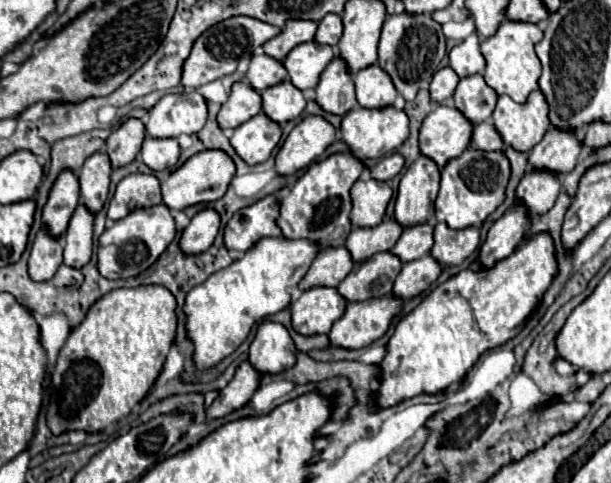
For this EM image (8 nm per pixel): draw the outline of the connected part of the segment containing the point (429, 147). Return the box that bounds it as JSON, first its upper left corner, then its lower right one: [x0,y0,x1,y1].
[420,104,474,168]

